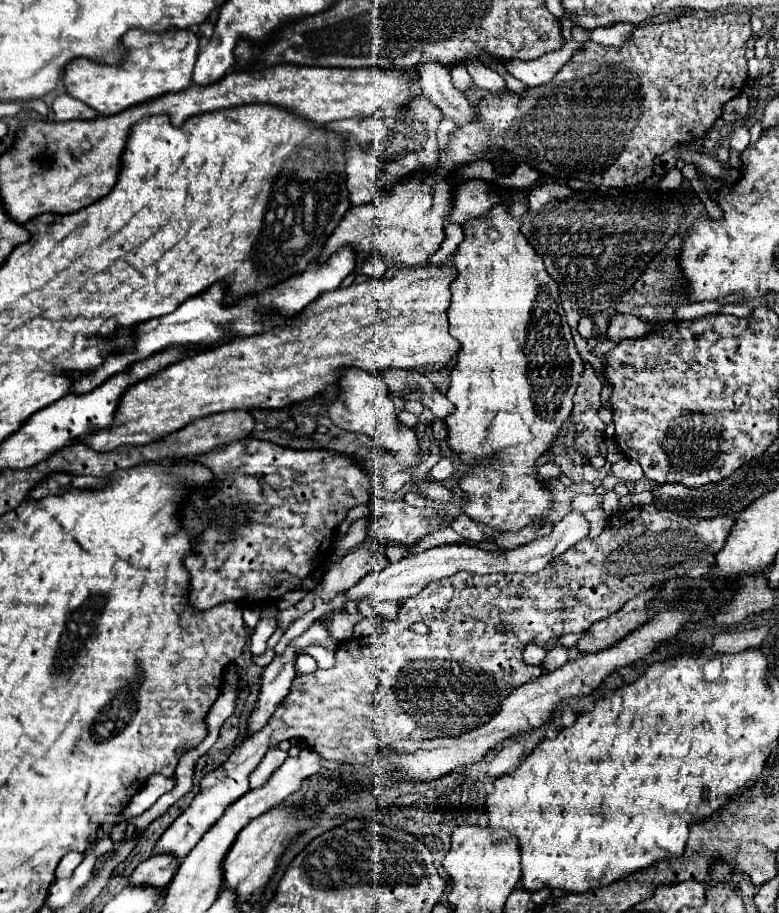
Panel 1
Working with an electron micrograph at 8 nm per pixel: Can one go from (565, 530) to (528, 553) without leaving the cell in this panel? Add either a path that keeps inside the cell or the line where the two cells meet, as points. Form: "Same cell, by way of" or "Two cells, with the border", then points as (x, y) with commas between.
Same cell, by way of (560, 531)

